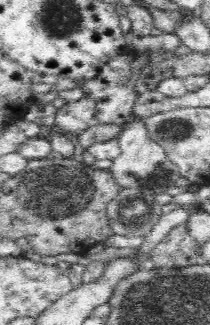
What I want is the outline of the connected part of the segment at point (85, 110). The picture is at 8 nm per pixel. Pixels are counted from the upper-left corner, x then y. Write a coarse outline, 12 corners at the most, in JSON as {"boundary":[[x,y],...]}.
{"boundary":[[87,96],[62,105],[55,125],[78,134],[93,121],[93,101]]}

